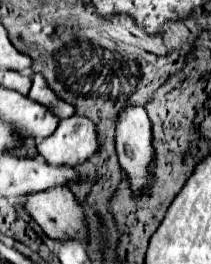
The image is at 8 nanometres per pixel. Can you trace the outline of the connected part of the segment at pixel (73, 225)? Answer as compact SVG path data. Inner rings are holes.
M54 187L28 195L26 211L50 239L88 239L84 209L68 187Z

